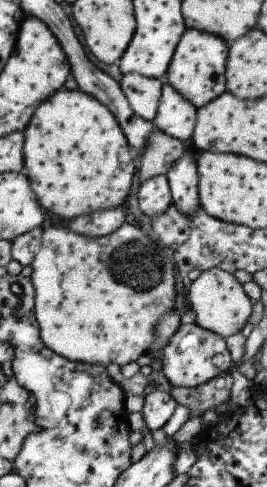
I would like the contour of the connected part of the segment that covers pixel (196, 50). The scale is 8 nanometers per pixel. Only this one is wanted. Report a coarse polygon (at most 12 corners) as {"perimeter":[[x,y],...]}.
{"perimeter":[[188,28],[164,81],[198,109],[227,92],[230,46]]}

